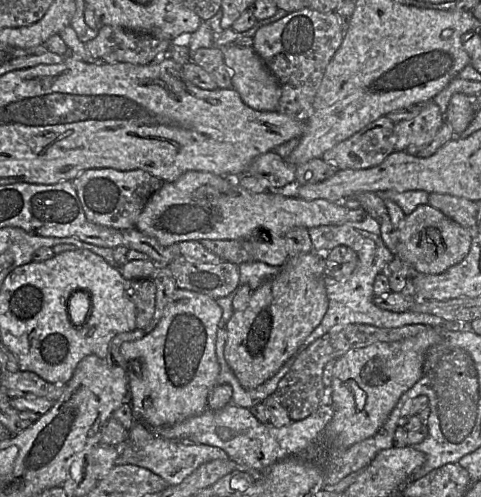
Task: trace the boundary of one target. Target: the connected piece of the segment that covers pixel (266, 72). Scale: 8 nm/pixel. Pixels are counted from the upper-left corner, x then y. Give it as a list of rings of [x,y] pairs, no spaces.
[[[233,43],[219,48],[232,74],[232,88],[243,103],[256,111],[278,111],[281,97],[279,82],[253,47]]]

